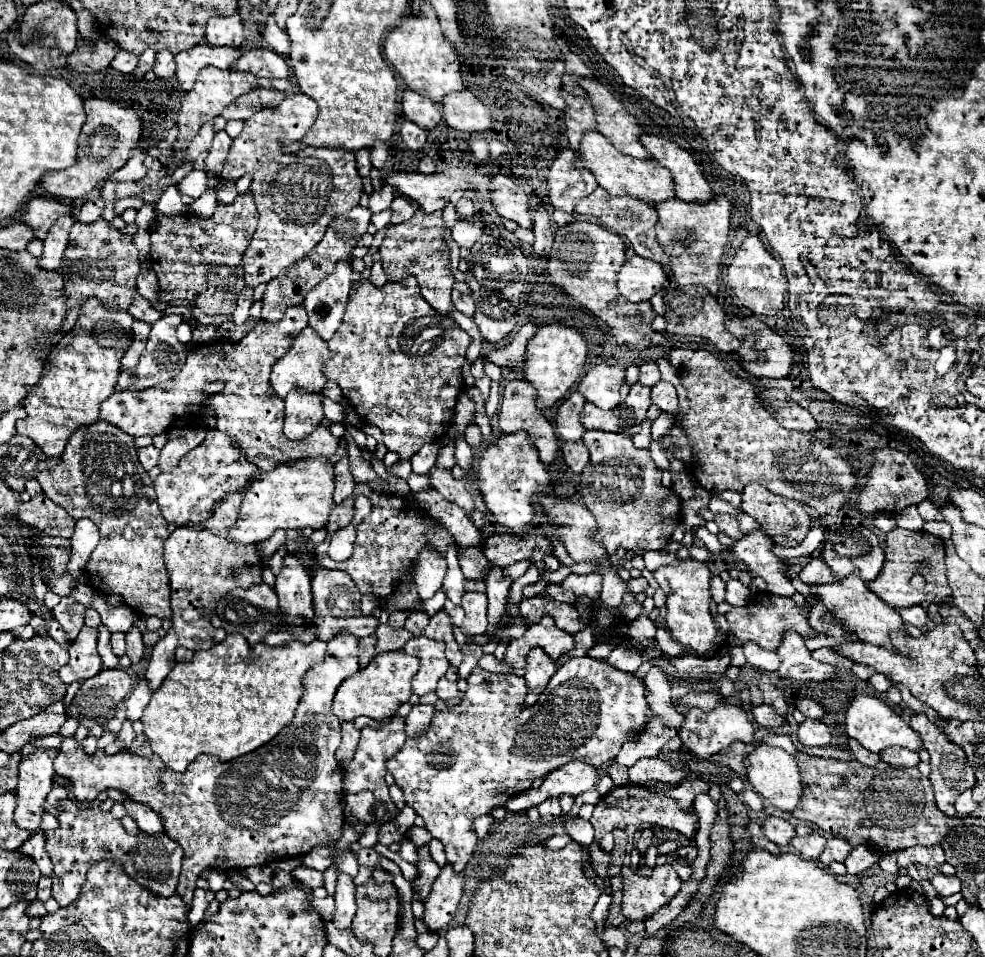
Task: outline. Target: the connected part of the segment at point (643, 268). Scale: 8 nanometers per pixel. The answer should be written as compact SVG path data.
M635 255L627 259L617 273L617 287L625 299L639 303L649 301L655 293L659 293L663 289L665 279L667 277L663 273L661 263Z

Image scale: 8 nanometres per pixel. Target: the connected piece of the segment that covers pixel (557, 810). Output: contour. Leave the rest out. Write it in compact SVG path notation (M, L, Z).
M549 797L545 799L541 805L539 805L539 815L545 819L545 821L553 821L557 817L561 817L561 807L559 807L559 799L557 797Z

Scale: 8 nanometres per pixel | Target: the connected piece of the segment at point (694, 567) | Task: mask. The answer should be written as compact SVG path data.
M687 559L687 561L675 561L673 565L665 565L659 567L655 571L655 579L661 585L661 589L667 593L667 629L671 633L671 637L685 645L687 649L691 649L697 655L705 655L717 637L717 629L715 629L715 621L711 617L709 611L709 603L711 603L711 593L709 593L709 579L711 579L711 571L707 569L705 563Z

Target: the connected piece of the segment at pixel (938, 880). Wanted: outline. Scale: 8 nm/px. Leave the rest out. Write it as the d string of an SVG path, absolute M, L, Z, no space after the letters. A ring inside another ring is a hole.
M935 873L929 881L939 895L953 895L953 893L961 891L961 879L955 877L955 875L949 877L949 875L943 875L943 873Z

